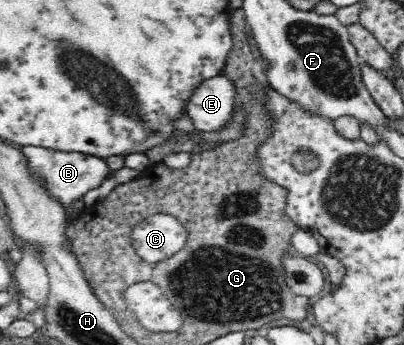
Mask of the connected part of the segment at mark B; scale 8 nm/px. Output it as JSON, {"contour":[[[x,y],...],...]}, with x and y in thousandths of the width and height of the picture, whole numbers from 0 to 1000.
{"contour":[[[94,423],[50,426],[72,470],[69,487],[89,510],[104,510],[121,559],[151,588],[163,609],[176,603],[176,586],[210,571],[230,545],[248,539],[272,504],[270,478],[255,458],[203,443],[156,443],[141,435],[94,429]]]}

